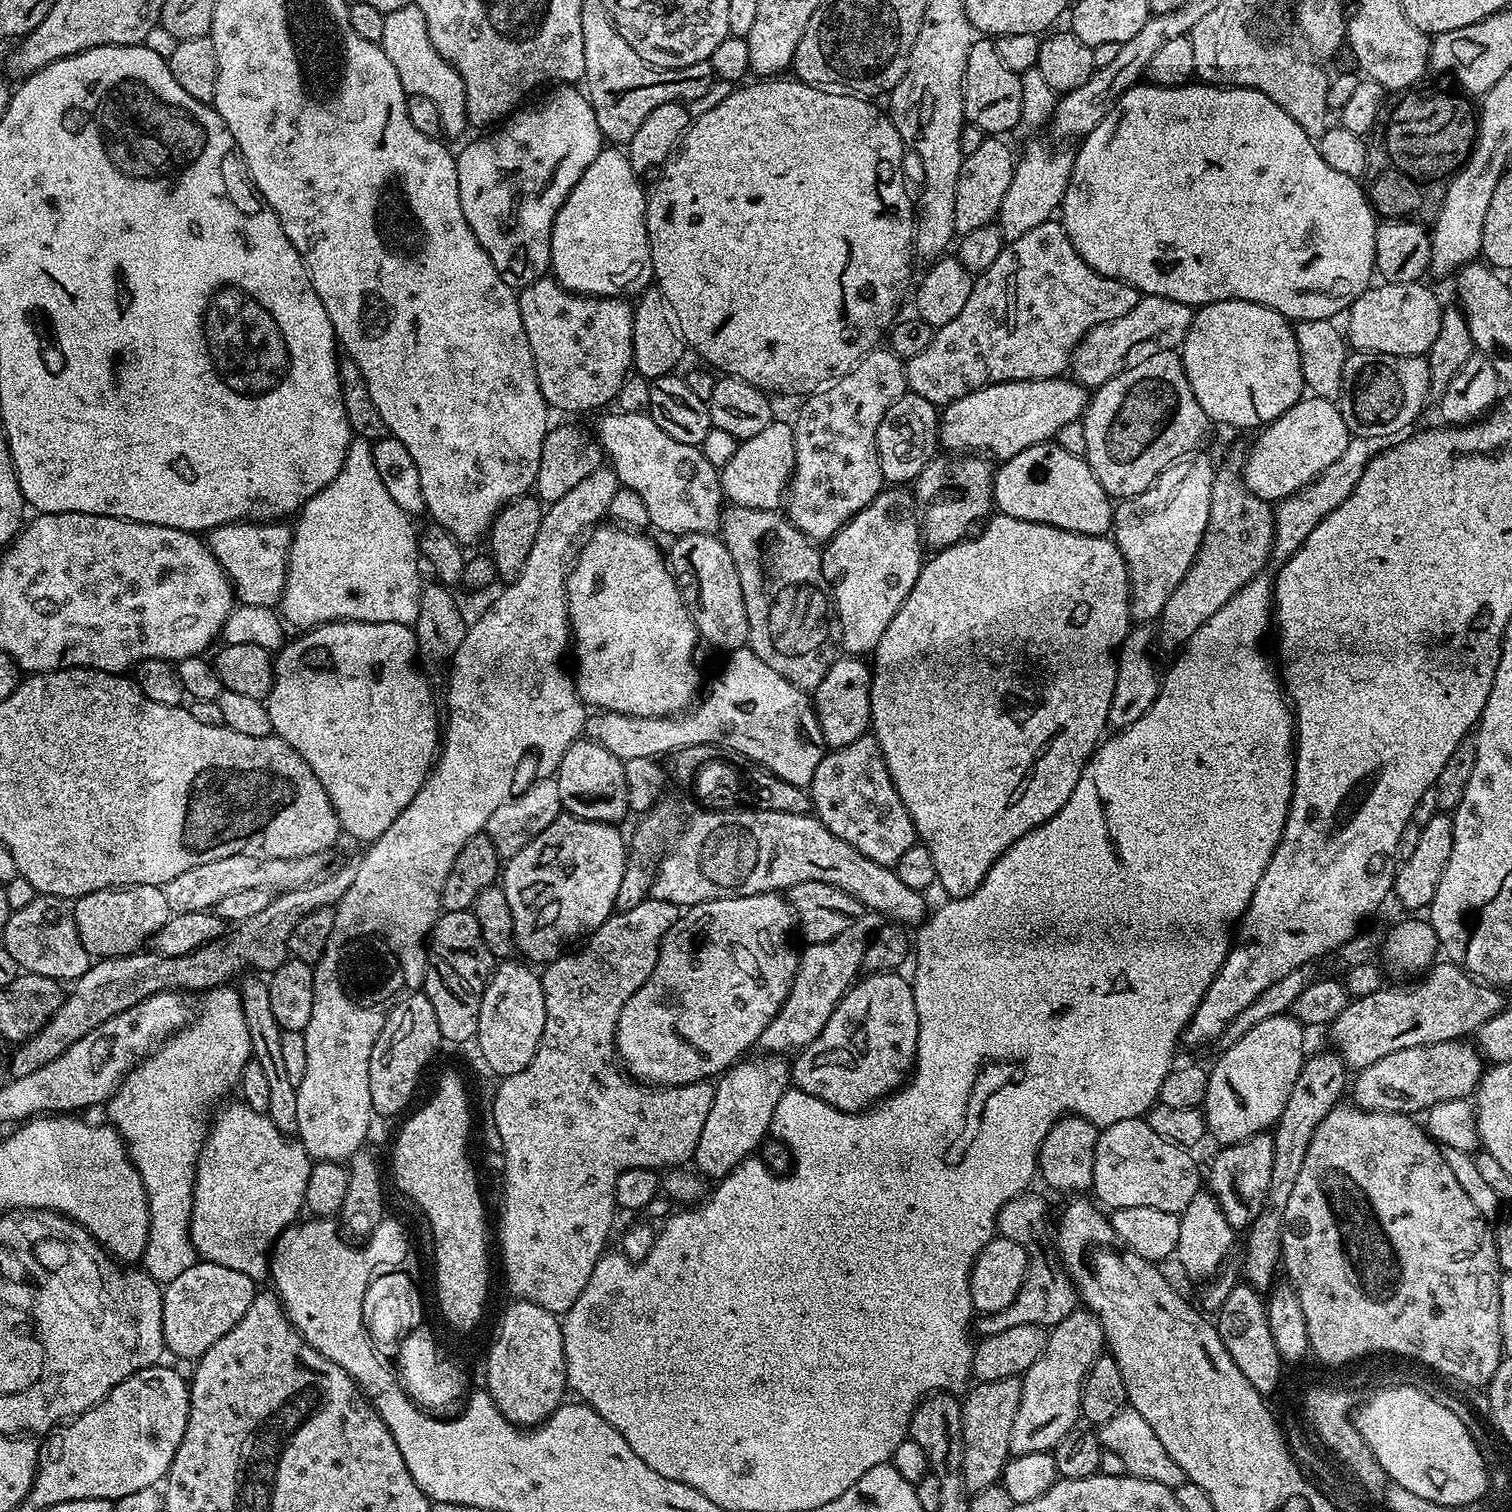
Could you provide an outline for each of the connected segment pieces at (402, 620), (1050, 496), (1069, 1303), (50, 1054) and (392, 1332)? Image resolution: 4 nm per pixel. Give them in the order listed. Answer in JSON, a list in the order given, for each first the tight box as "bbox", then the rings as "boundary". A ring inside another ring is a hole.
[{"bbox":[278,438,422,630],"boundary":[[[354,438],[348,447],[346,458],[342,462],[342,470],[334,474],[334,478],[325,488],[318,490],[308,500],[305,500],[298,515],[296,524],[292,528],[292,545],[288,551],[288,569],[284,579],[284,593],[278,601],[278,612],[285,621],[297,624],[297,629],[307,630],[315,628],[318,624],[329,624],[332,620],[357,620],[358,622],[398,622],[399,624],[415,625],[418,618],[418,602],[420,601],[420,568],[422,569],[422,557],[418,547],[418,528],[415,528],[413,517],[407,516],[402,506],[394,503],[394,498],[386,491],[386,482],[378,474],[374,466],[374,454],[372,453],[373,441]]]},{"bbox":[992,442,1113,536],"boundary":[[[1049,442],[1030,446],[999,467],[992,477],[992,498],[1003,515],[1078,534],[1108,536],[1112,532],[1113,497],[1100,485],[1084,456],[1069,454],[1062,446]]]},{"bbox":[975,1191,1078,1337],"boundary":[[[1027,1191],[1010,1198],[1010,1202],[1006,1202],[1006,1206],[1002,1206],[1002,1210],[996,1219],[997,1233],[1006,1237],[1007,1240],[1018,1242],[1018,1246],[1022,1246],[1022,1250],[1026,1250],[1028,1255],[1028,1273],[1022,1282],[1022,1290],[1018,1290],[1018,1298],[1014,1298],[1014,1302],[1009,1308],[981,1315],[975,1321],[975,1331],[980,1331],[979,1335],[981,1337],[1002,1334],[1002,1330],[1010,1330],[1010,1326],[1036,1324],[1038,1327],[1048,1330],[1051,1329],[1052,1325],[1062,1322],[1062,1318],[1066,1318],[1071,1312],[1077,1311],[1078,1293],[1076,1286],[1072,1283],[1072,1279],[1068,1277],[1068,1270],[1060,1259],[1060,1253],[1054,1243],[1053,1233],[1051,1231],[1047,1232],[1048,1204],[1042,1197],[1032,1195],[1031,1191]]]},{"bbox":[7,863,355,1078],"boundary":[[[355,863],[340,864],[333,872],[325,871],[320,879],[312,880],[306,886],[273,895],[270,906],[253,914],[251,918],[246,918],[246,922],[235,925],[223,938],[211,940],[209,944],[204,944],[190,954],[164,956],[155,950],[141,950],[128,956],[97,959],[86,970],[86,974],[82,974],[82,978],[71,985],[72,992],[70,988],[50,1022],[46,1022],[46,1026],[42,1026],[42,1030],[35,1032],[31,1038],[11,1049],[12,1061],[8,1064],[7,1075],[12,1078],[26,1078],[26,1074],[42,1070],[42,1066],[54,1062],[58,1054],[90,1034],[90,1030],[102,1026],[102,1022],[130,1010],[130,1006],[138,1006],[138,1002],[159,992],[180,992],[184,988],[193,988],[197,994],[203,994],[210,988],[227,985],[232,979],[235,981],[249,970],[260,974],[272,973],[289,959],[288,939],[294,926],[298,926],[298,922],[306,914],[319,908],[332,908],[337,904],[342,894],[350,890],[355,873]]]},{"bbox":[362,1268,423,1358],"boundary":[[[390,1268],[379,1271],[369,1280],[363,1295],[362,1312],[368,1339],[377,1355],[382,1358],[394,1358],[404,1338],[423,1323],[422,1294],[410,1273],[409,1269]]]}]

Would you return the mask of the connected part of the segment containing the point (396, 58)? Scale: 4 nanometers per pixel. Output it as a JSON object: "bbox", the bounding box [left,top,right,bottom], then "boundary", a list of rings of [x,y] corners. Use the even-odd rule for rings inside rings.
{"bbox":[380,2,469,136],"boundary":[[[414,2],[402,6],[402,10],[394,10],[384,16],[382,22],[382,38],[380,49],[394,62],[394,70],[398,70],[398,78],[409,96],[430,98],[434,106],[438,106],[438,114],[442,118],[443,135],[460,136],[464,128],[469,127],[466,114],[466,86],[446,58],[434,50],[430,42],[430,34],[426,30],[426,18],[422,18],[422,10]]]}

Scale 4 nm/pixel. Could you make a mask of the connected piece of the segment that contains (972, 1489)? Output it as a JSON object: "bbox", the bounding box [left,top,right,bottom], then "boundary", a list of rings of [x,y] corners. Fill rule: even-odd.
{"bbox":[962,1377,1022,1494],"boundary":[[[1021,1377],[986,1380],[975,1386],[977,1388],[967,1389],[962,1400],[964,1431],[962,1470],[964,1487],[972,1494],[989,1488],[1003,1477],[1004,1468],[1010,1459],[1010,1429],[1014,1426],[1014,1414],[1018,1414],[1018,1402],[1022,1402]]]}

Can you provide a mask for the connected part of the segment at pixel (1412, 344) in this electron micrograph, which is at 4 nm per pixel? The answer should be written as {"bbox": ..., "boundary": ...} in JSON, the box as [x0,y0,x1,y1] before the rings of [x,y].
{"bbox":[1346,282,1442,356],"boundary":[[[1380,282],[1366,289],[1348,309],[1346,339],[1358,352],[1424,356],[1438,338],[1441,311],[1442,303],[1424,282]]]}

